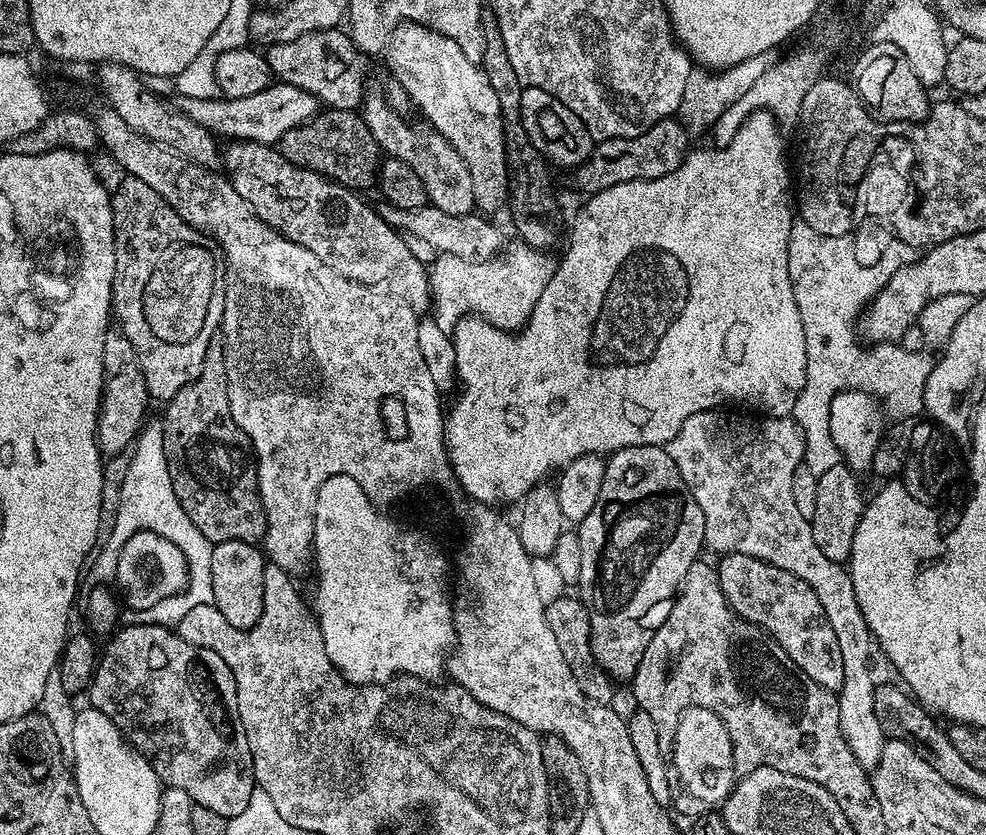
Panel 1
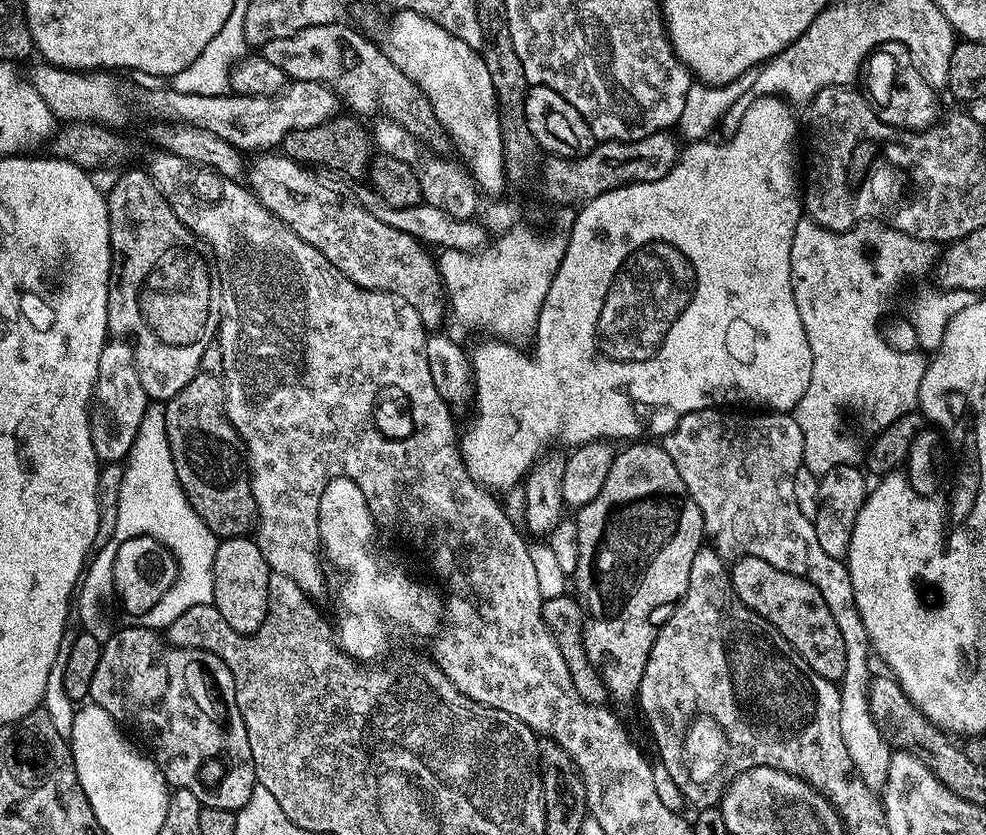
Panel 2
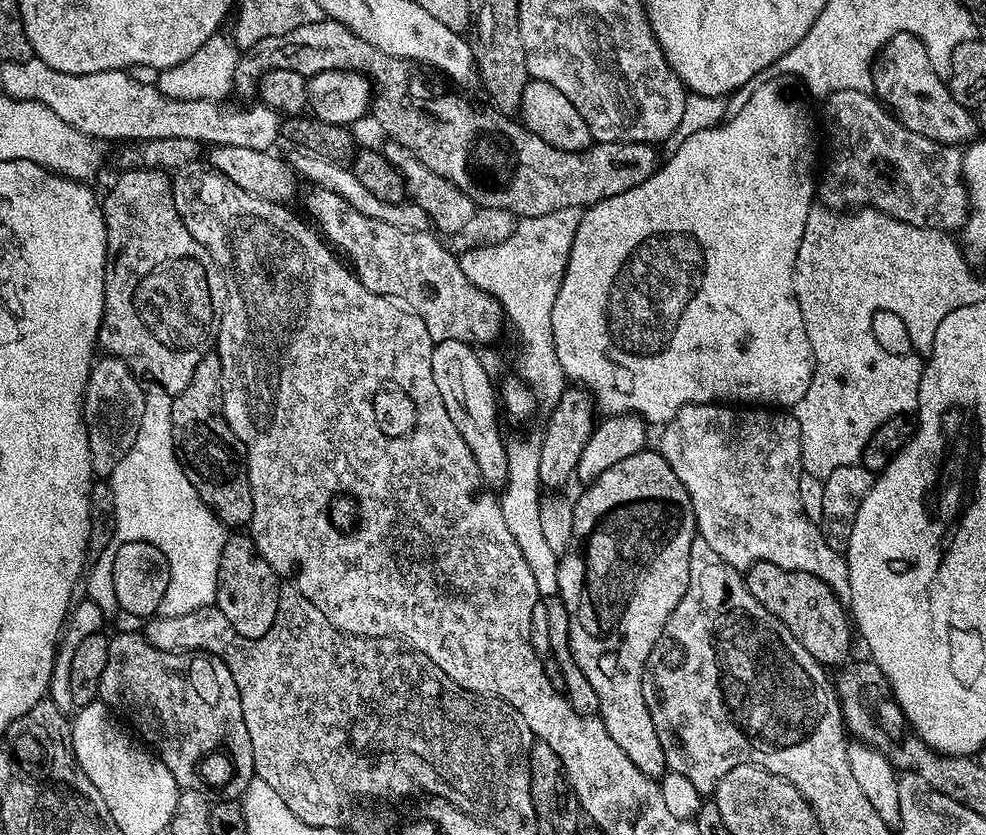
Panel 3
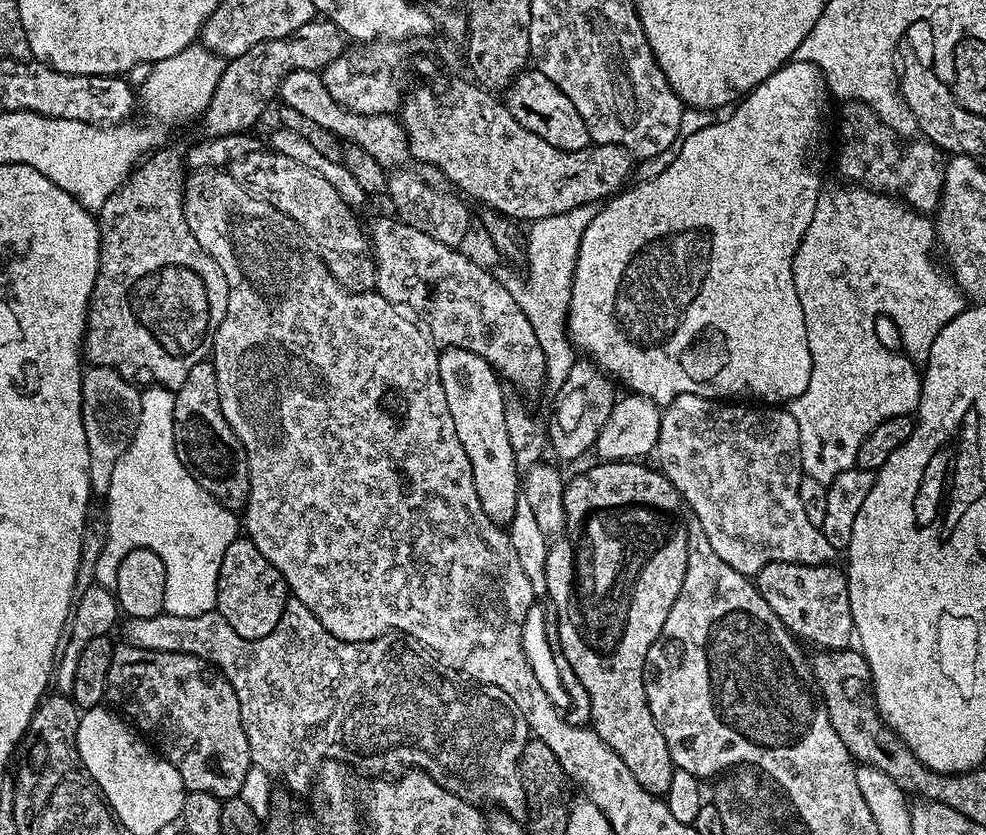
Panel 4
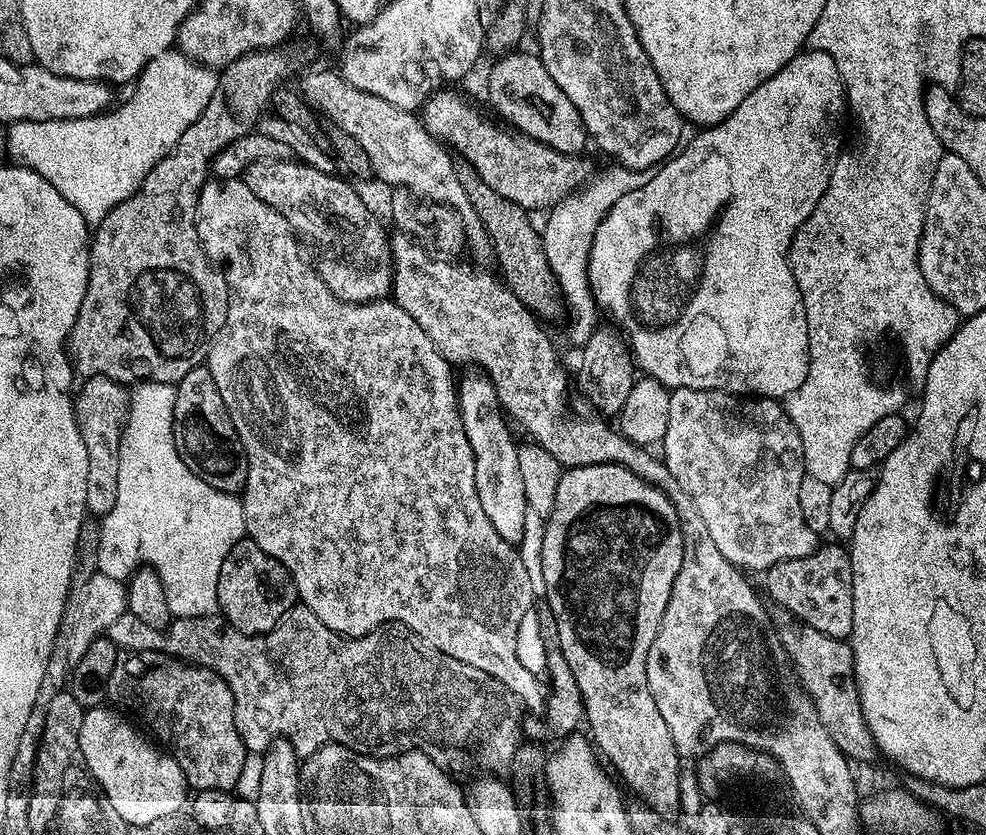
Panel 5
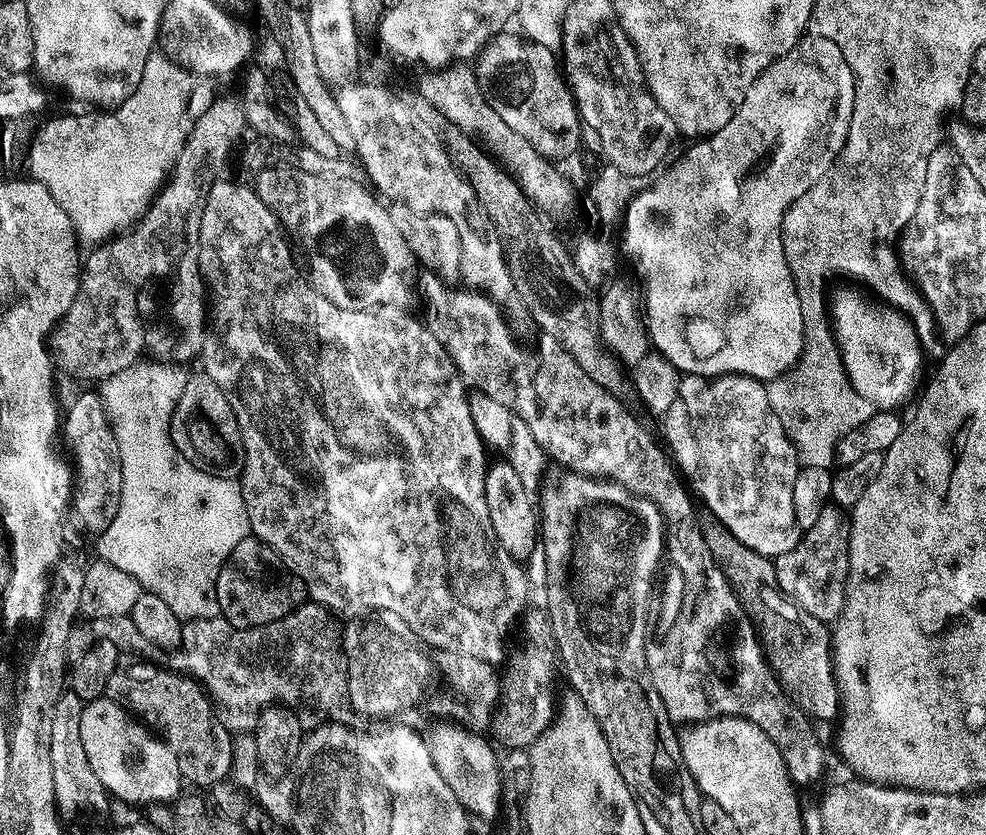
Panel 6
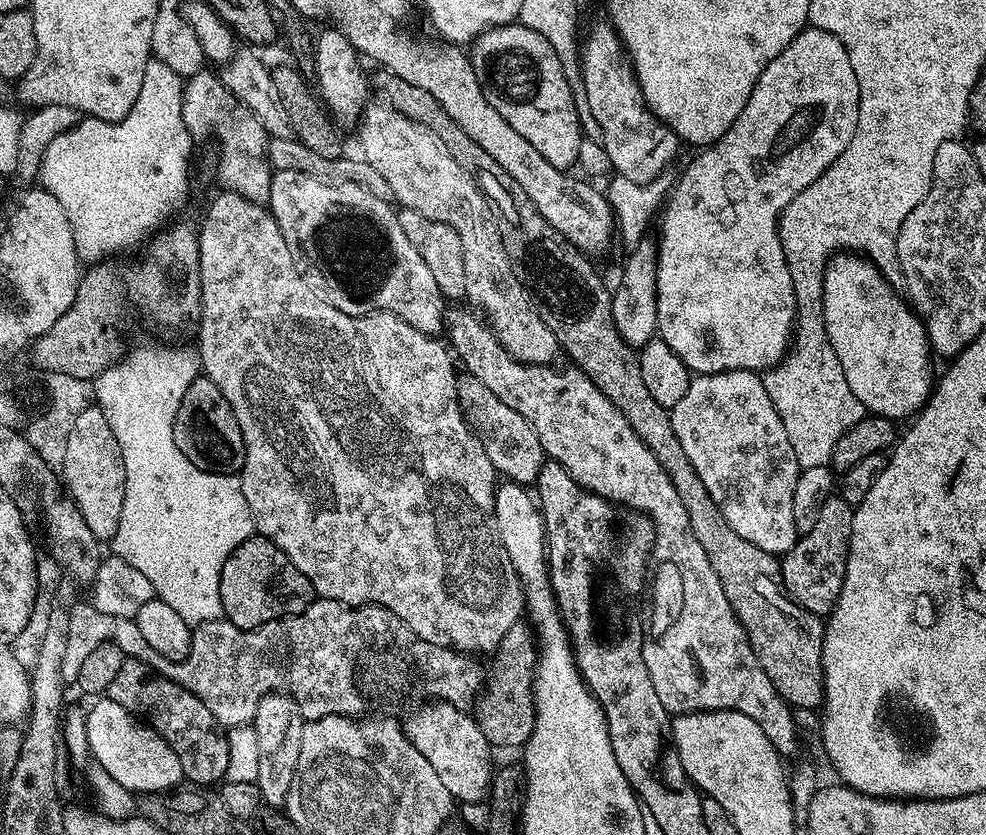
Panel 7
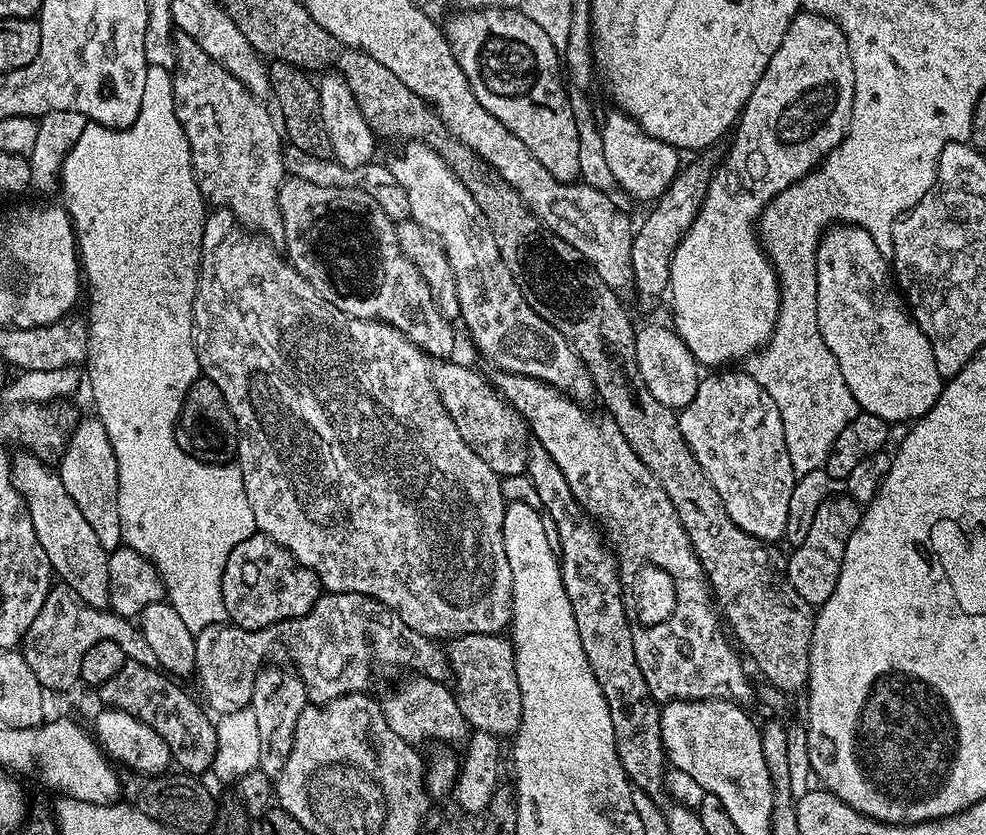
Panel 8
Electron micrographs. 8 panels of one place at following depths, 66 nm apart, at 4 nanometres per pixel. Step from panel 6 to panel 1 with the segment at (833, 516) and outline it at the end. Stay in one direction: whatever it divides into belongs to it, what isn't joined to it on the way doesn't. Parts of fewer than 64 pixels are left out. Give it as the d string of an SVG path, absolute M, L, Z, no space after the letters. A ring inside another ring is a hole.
M729 552L723 557L724 560L718 564L720 573L720 589L728 600L728 605L733 608L737 616L748 620L763 628L767 635L777 640L786 650L788 659L801 668L806 675L814 678L824 688L834 693L839 693L844 675L842 674L842 649L838 646L838 637L834 634L834 626L830 626L830 618L826 618L826 610L822 602L818 602L818 594L802 578L790 574L790 570L782 570L765 560L759 560L746 554Z

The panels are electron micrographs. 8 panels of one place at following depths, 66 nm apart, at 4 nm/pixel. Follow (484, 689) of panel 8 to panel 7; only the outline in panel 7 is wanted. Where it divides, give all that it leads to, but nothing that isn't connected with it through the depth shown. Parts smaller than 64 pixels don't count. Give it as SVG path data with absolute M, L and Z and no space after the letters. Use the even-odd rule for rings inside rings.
M522 620L507 630L505 637L493 649L494 690L479 697L476 719L491 747L517 748L527 743L536 724L534 675L536 644L531 627ZM483 696L483 697L482 697Z

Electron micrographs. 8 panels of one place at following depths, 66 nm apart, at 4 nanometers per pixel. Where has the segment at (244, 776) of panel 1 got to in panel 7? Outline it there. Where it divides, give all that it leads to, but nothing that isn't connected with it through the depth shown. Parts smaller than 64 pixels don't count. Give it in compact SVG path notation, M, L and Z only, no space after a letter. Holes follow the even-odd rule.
M125 658L106 696L124 706L170 744L178 754L185 781L196 786L216 786L225 779L228 754L225 729L190 690L156 672L149 664Z

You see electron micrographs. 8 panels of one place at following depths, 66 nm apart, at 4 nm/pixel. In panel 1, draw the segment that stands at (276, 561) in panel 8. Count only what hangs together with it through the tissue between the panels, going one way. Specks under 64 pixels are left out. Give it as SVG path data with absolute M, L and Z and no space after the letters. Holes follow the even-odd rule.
M231 540L212 545L210 554L210 586L214 586L216 609L235 628L253 628L262 618L266 557L256 544Z

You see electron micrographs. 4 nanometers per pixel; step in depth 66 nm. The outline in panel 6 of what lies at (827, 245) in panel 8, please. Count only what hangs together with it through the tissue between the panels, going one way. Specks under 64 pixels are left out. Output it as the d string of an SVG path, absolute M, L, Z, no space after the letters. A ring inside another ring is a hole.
M844 288L830 300L832 331L836 334L836 345L840 347L840 357L854 390L862 394L876 410L900 410L904 403L917 395L921 387L920 375L924 372L926 355L919 342L919 334L909 318L897 310L872 312L872 308L852 288Z

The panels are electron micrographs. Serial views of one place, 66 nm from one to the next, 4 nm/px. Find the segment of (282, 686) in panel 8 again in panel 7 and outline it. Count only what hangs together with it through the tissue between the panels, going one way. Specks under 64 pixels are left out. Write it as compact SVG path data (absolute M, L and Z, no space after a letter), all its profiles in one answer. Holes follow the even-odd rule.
M275 690L263 696L256 703L256 719L254 727L258 736L258 776L255 780L257 790L260 792L261 801L268 806L283 805L290 790L290 782L294 782L294 770L298 766L298 754L302 751L302 730L306 723L306 716L301 712L301 707L294 697L283 691Z

